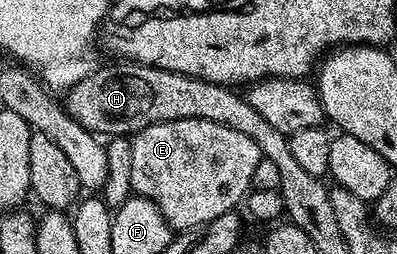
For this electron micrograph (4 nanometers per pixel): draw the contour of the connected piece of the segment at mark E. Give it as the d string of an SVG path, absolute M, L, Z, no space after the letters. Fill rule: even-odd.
M178 119L151 125L135 134L131 143L130 183L133 194L152 201L176 231L196 231L218 219L218 215L233 212L236 204L239 201L241 204L252 189L254 167L258 167L262 156L258 143L254 143L250 135L242 135L242 131L206 119Z

